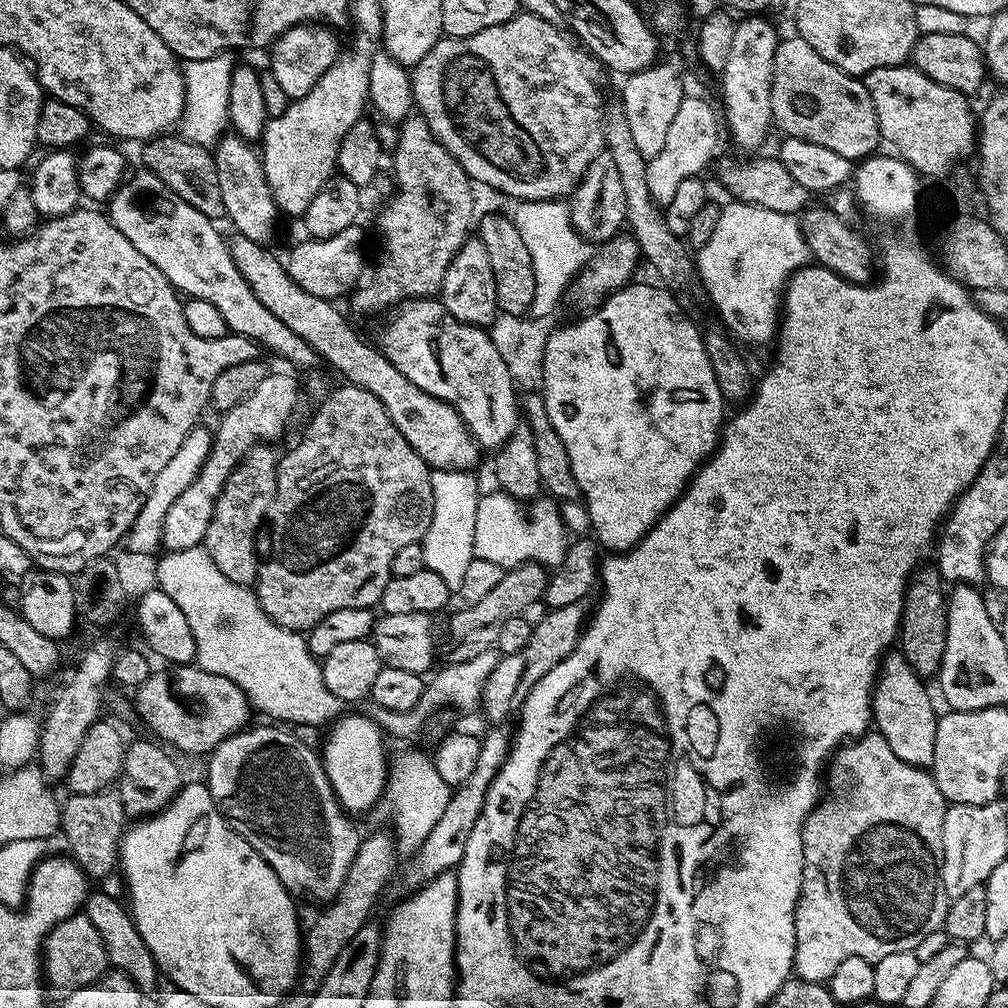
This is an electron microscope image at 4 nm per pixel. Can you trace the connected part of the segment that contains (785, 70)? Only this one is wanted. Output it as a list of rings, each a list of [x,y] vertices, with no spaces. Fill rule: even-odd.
[[[792,34],[792,37],[790,37],[789,40],[787,40],[787,38],[781,39],[780,45],[776,47],[776,53],[774,54],[774,74],[772,75],[772,89],[770,90],[770,106],[772,107],[773,125],[775,125],[777,129],[780,127],[782,130],[781,133],[783,133],[784,136],[802,138],[806,142],[814,142],[814,146],[826,146],[826,150],[834,150],[834,154],[842,154],[842,158],[846,158],[847,160],[851,160],[853,162],[867,160],[869,156],[873,155],[873,153],[875,153],[877,149],[879,149],[876,147],[881,147],[882,137],[880,134],[880,127],[878,126],[878,114],[874,114],[874,102],[870,102],[870,94],[866,90],[863,79],[851,76],[850,74],[846,74],[842,70],[838,70],[838,66],[834,66],[830,62],[826,62],[826,58],[822,58],[822,54],[818,54],[818,50],[814,50],[814,46],[810,46],[810,42],[806,42],[805,40],[803,40],[803,38],[801,38],[799,34]]]

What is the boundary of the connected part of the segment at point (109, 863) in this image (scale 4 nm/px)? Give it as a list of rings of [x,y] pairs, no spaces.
[[[105,790],[94,794],[82,794],[81,796],[72,794],[67,797],[68,801],[63,801],[60,809],[60,826],[62,836],[68,839],[70,855],[75,860],[76,865],[84,871],[85,876],[93,881],[100,882],[104,877],[115,873],[118,868],[120,858],[120,842],[124,838],[126,831],[126,813],[124,804],[120,800],[120,793],[116,790]]]

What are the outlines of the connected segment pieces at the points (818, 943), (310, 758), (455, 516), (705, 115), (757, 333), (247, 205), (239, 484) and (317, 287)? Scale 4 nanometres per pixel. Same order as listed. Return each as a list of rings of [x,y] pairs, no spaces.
[[[872,730],[836,749],[830,760],[830,767],[826,772],[826,788],[826,795],[808,815],[802,830],[804,869],[802,870],[800,897],[796,903],[796,913],[794,914],[796,945],[794,946],[794,962],[792,963],[795,975],[799,979],[806,982],[818,982],[819,984],[828,981],[834,974],[834,970],[838,970],[838,965],[845,958],[857,956],[875,962],[886,958],[889,954],[915,952],[918,942],[922,942],[922,938],[926,938],[926,934],[934,934],[943,929],[950,903],[950,897],[942,886],[942,874],[940,873],[942,866],[942,822],[944,821],[946,801],[944,795],[938,790],[936,779],[933,778],[931,771],[915,768],[906,762],[902,762],[902,758],[898,758],[898,754],[894,754],[894,750],[890,750],[886,738],[882,738],[879,732]]]
[[[272,726],[276,728],[255,728],[249,727],[242,732],[235,732],[230,738],[226,738],[217,747],[213,748],[208,760],[208,777],[206,783],[208,785],[208,793],[211,794],[212,800],[216,804],[216,809],[221,816],[228,821],[228,825],[235,830],[235,832],[242,838],[246,838],[246,842],[250,842],[250,846],[254,846],[254,850],[258,850],[258,854],[262,854],[262,858],[274,870],[274,874],[278,874],[278,878],[284,887],[293,894],[299,894],[304,891],[306,895],[313,896],[319,902],[330,902],[338,894],[338,890],[342,886],[342,882],[346,882],[346,870],[350,870],[350,862],[354,862],[354,854],[358,850],[360,841],[362,839],[362,832],[356,829],[356,824],[351,815],[344,811],[344,807],[337,800],[332,783],[328,780],[328,775],[324,769],[324,761],[308,744],[303,744],[296,736],[291,736],[288,731],[280,726]]]
[[[436,470],[431,471],[431,489],[434,495],[434,514],[431,524],[421,540],[424,566],[442,577],[448,589],[458,592],[462,586],[470,562],[475,559],[473,552],[474,526],[476,526],[476,508],[481,497],[479,481],[473,484],[436,484]]]
[[[685,95],[682,106],[678,106],[670,131],[666,134],[666,142],[662,145],[662,150],[659,154],[654,154],[654,158],[649,160],[646,166],[646,182],[657,204],[663,206],[671,202],[684,179],[700,176],[703,168],[712,159],[713,161],[717,159],[716,143],[720,140],[720,132],[722,136],[717,109],[715,112],[700,96]]]
[[[739,202],[725,203],[720,209],[718,226],[710,242],[695,253],[694,259],[698,269],[698,280],[708,291],[712,304],[716,307],[719,323],[728,329],[729,333],[741,345],[764,344],[773,339],[778,331],[778,317],[782,312],[782,297],[784,285],[788,283],[799,268],[809,263],[808,244],[800,229],[796,216],[778,214],[778,210],[766,210],[762,206],[741,204]]]
[[[225,134],[216,141],[212,157],[218,170],[218,190],[222,190],[222,206],[226,220],[236,227],[239,235],[268,242],[276,232],[278,209],[270,186],[266,182],[263,159],[251,143],[235,134]]]
[[[261,442],[251,448],[240,465],[228,475],[222,492],[218,494],[218,502],[214,506],[214,514],[210,518],[210,526],[204,535],[203,548],[214,558],[214,566],[230,582],[235,584],[255,585],[258,571],[256,560],[256,531],[260,523],[265,523],[268,509],[276,497],[276,466],[278,452],[275,447]]]
[[[353,226],[334,234],[328,240],[304,238],[304,241],[294,245],[292,253],[286,256],[286,267],[290,278],[294,278],[294,282],[298,282],[298,286],[302,286],[302,290],[306,290],[306,294],[314,294],[318,298],[326,298],[333,302],[339,301],[339,296],[346,295],[355,286],[356,279],[359,278],[360,271],[364,268],[364,252],[360,249],[360,239],[363,236],[364,232],[360,226]]]

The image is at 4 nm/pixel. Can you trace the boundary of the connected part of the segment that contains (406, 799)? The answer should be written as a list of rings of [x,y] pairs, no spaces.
[[[404,752],[397,760],[391,761],[388,783],[385,784],[382,795],[382,806],[384,804],[389,818],[392,819],[391,831],[401,853],[412,854],[422,846],[426,834],[430,834],[438,818],[442,818],[442,810],[446,810],[446,802],[452,797],[452,793],[453,789],[442,782],[438,770],[433,766],[431,755]]]

